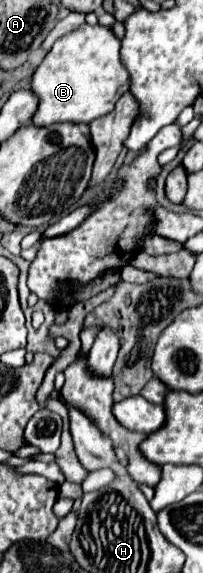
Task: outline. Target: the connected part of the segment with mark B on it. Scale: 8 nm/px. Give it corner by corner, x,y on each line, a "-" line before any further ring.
84,24
72,34
56,40
42,64
32,74
32,92
38,98
38,108
32,118
34,126
50,126
54,122
84,122
114,110
116,100
130,86
128,72
120,62
120,40
104,26

